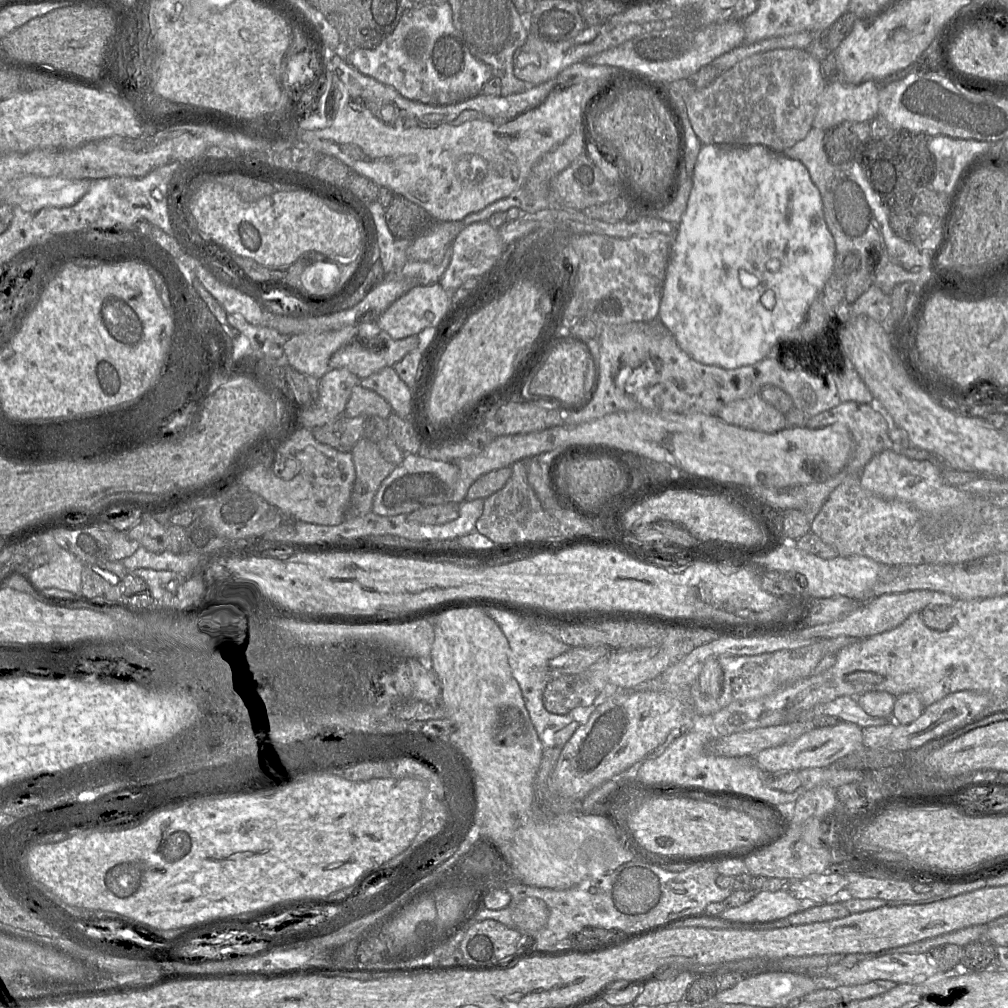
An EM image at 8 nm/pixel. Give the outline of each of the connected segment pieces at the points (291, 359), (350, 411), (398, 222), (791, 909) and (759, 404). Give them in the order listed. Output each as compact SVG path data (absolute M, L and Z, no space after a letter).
M363 322L338 331L294 335L285 343L283 351L291 368L318 380L338 368L347 368L360 379L364 379L384 367L393 367L405 355L417 349L418 343L417 335L393 339L376 322Z
M356 385L346 404L344 416L379 416L388 419L392 412L392 407L383 397L361 385Z
M395 193L385 211L385 220L393 235L401 239L417 238L431 228L434 221L424 208Z
M786 889L776 892L759 890L749 902L725 909L718 916L725 920L742 923L771 922L814 905L819 904L809 899L799 900Z
M760 394L726 405L717 416L730 425L757 432L776 433L786 428L785 415L764 401Z

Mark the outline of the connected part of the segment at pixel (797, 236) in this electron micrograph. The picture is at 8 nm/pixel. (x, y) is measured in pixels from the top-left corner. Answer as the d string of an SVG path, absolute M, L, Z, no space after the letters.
M703 144L693 172L693 185L687 208L672 237L658 321L670 331L681 349L701 364L734 369L755 364L767 356L775 358L776 350L790 341L789 334L803 323L810 305L823 291L825 283L834 273L835 256L836 244L825 221L820 192L801 161L785 156L783 151L774 151L762 145Z

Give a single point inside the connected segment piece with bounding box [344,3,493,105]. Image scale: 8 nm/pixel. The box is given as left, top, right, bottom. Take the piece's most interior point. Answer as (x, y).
(425, 59)

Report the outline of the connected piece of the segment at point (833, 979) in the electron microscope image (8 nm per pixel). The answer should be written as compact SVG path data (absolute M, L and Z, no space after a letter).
M893 953L887 954L875 959L864 960L858 962L850 968L842 966L840 963L831 965L826 968L826 985L829 986L846 986L846 985L860 985L874 980L890 980L897 984L923 984L933 976L940 976L947 973L941 973L928 959L926 953L910 954L910 953Z

